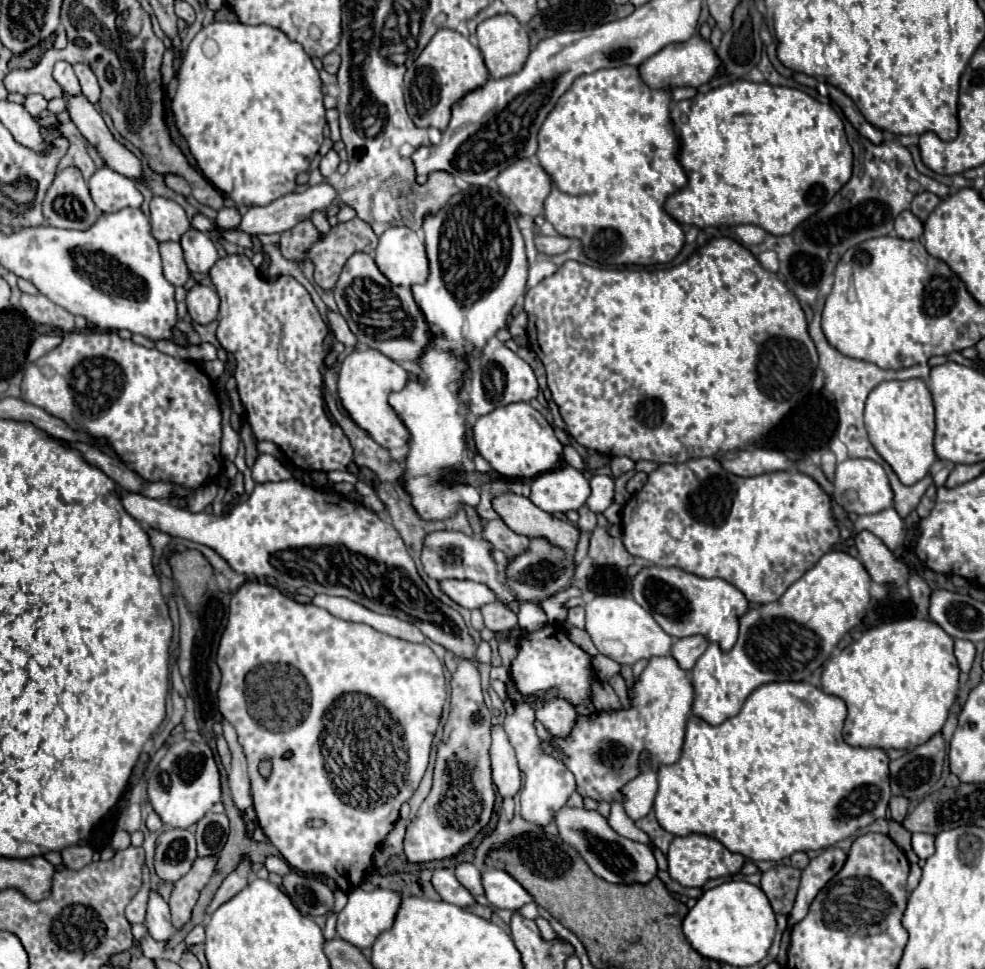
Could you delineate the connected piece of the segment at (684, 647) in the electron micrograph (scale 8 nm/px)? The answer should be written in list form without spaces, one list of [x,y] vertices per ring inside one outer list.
[[[686,637],[686,639],[678,639],[672,647],[672,657],[676,659],[676,663],[680,665],[680,669],[690,671],[696,663],[696,659],[706,651],[708,641],[704,637]]]

